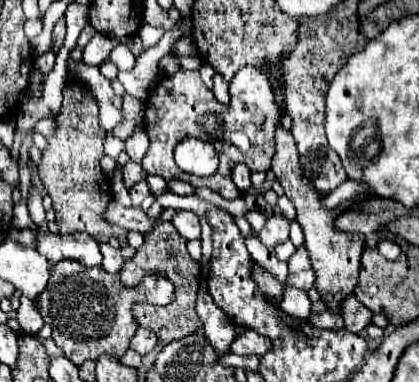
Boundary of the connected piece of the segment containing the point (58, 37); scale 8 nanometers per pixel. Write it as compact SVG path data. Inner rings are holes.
M61 18L55 28L53 28L53 44L51 44L51 50L59 50L59 46L63 44L65 40L65 18Z

